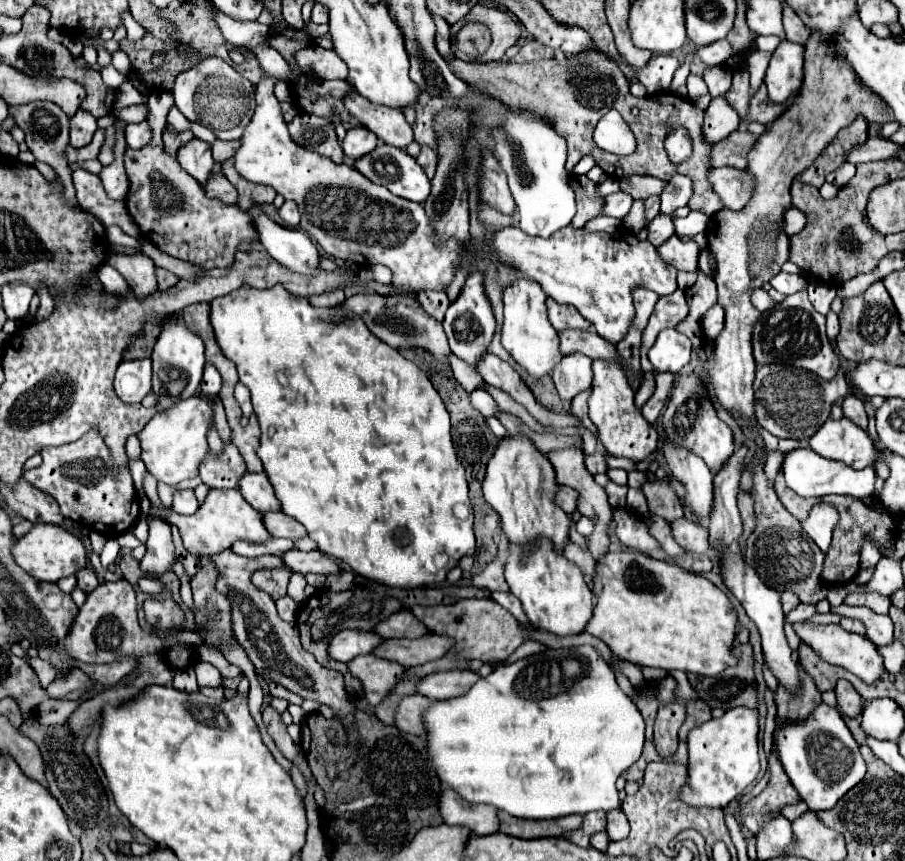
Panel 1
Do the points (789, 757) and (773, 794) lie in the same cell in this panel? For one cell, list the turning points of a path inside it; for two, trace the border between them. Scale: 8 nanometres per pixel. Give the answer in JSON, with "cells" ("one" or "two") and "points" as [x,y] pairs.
{"cells":"two","points":[[773,754],[776,754],[776,757],[780,760],[787,778],[790,778],[790,783],[792,783],[798,795],[800,795],[801,800]]}

